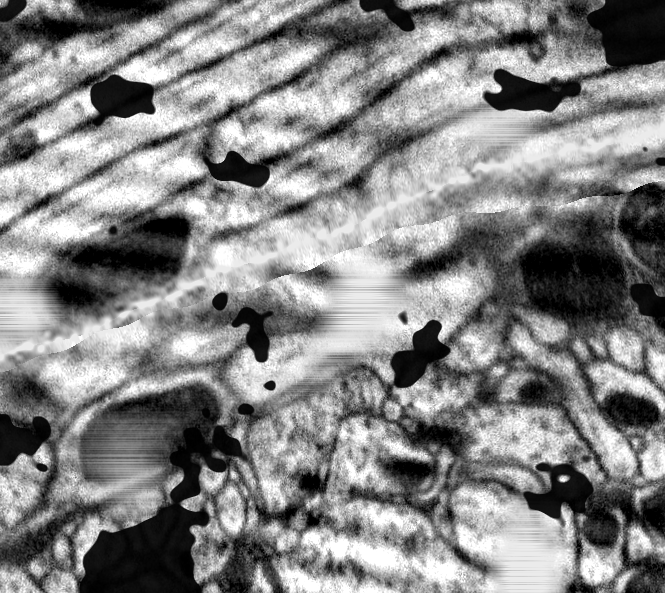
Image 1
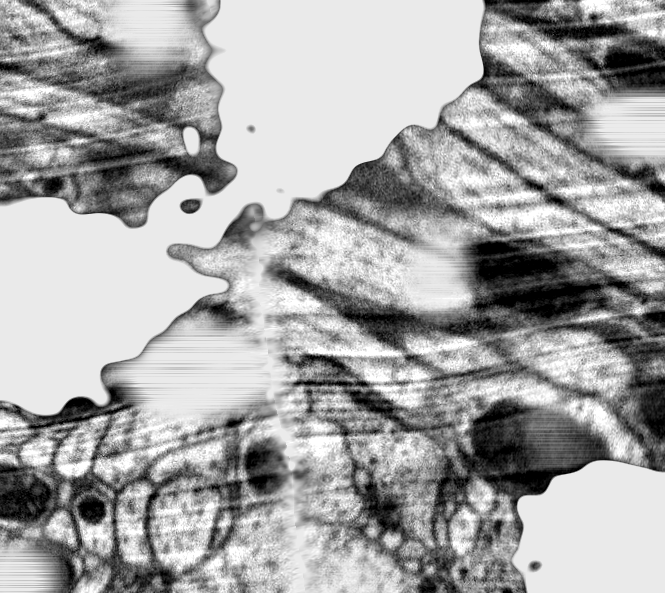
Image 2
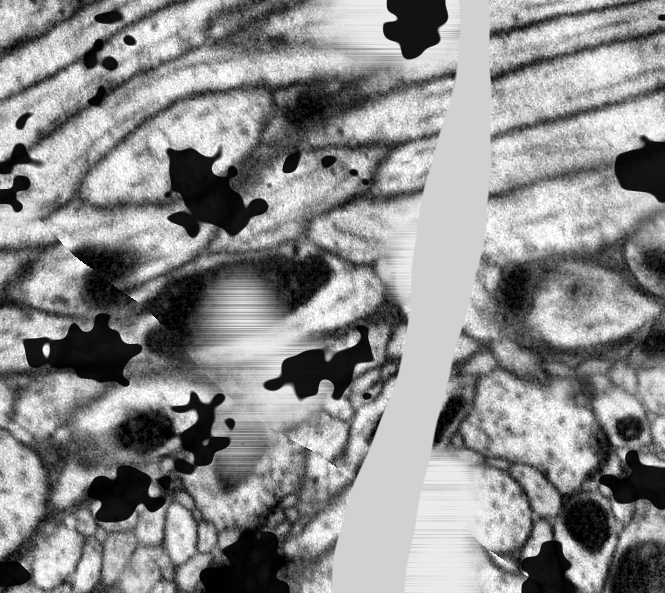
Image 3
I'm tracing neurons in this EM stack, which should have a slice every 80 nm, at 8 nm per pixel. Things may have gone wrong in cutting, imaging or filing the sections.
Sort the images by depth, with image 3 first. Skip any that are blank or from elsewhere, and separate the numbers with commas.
3, 1, 2

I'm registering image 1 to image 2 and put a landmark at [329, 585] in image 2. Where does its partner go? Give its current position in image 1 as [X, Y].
[342, 561]

